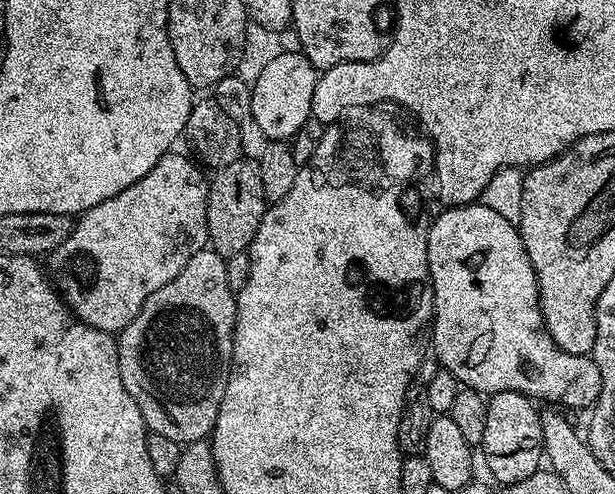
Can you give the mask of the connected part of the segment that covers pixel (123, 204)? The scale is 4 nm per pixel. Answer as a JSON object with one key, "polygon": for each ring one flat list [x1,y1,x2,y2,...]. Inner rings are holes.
{"polygon":[[177,153,164,154,159,164,155,164,147,176,135,180,131,188,123,188,119,196,111,196,111,200,103,200,103,204,95,204,95,208,85,211,74,221,73,231,67,240,63,240,63,244,59,244,59,248,48,255,47,273,57,287,62,302,69,307,77,321,116,335,127,328,135,316,139,316,139,308,147,304,151,295,159,292,163,284,171,284,171,280,175,280,183,268,187,268,195,252,209,246,207,174,204,174,205,170,192,157,184,158]]}

